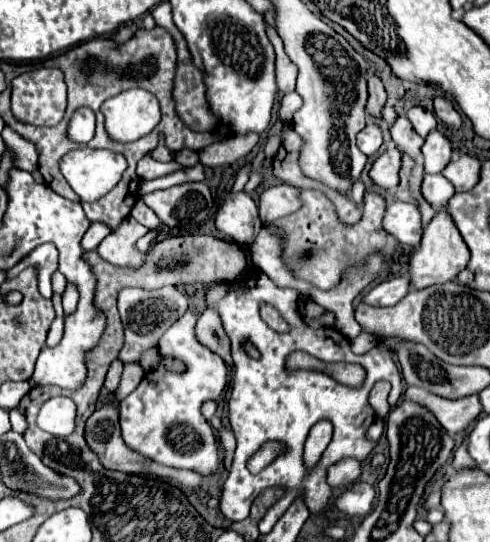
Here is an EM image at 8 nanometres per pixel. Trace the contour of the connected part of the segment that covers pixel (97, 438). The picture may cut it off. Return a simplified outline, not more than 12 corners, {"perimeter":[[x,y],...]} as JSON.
{"perimeter":[[116,402],[86,422],[88,446],[110,470],[198,486],[200,476],[128,448]]}

